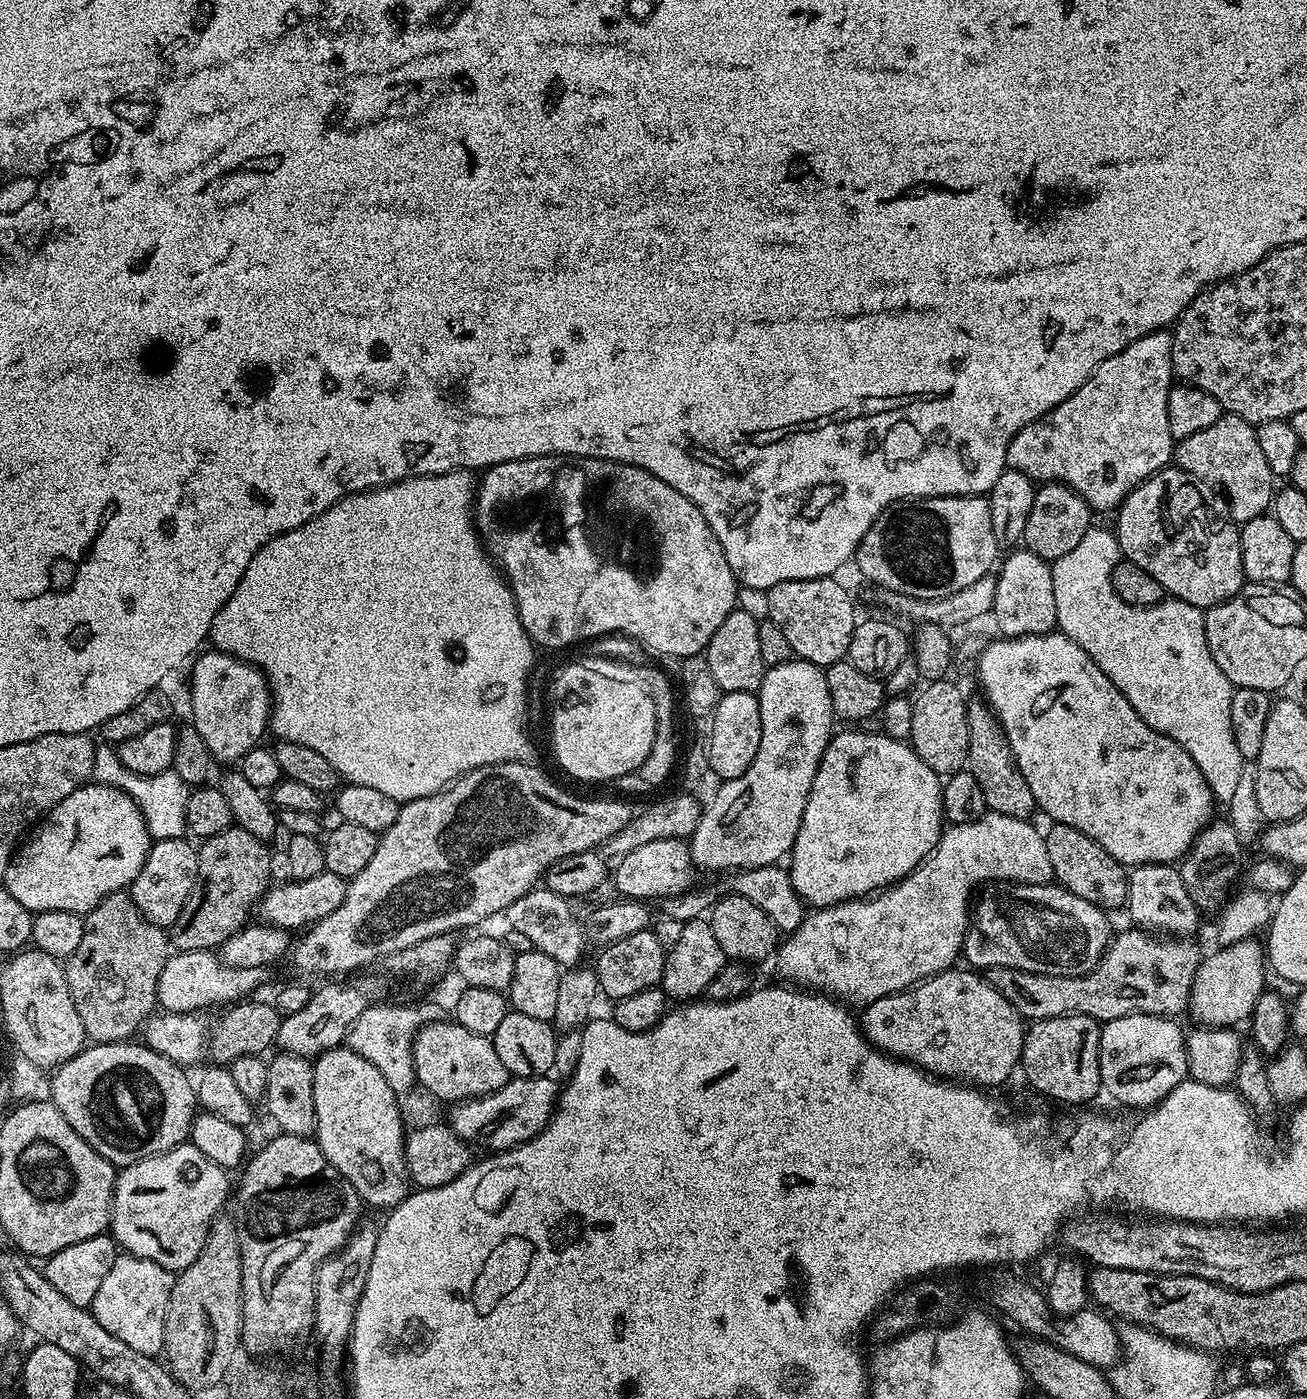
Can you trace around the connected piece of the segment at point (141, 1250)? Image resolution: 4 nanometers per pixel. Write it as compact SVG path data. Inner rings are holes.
M185 1142L171 1148L168 1152L159 1152L157 1156L151 1156L145 1160L140 1160L136 1164L123 1165L116 1174L116 1189L112 1195L112 1218L110 1221L110 1235L117 1245L127 1255L137 1256L138 1258L146 1258L150 1262L158 1262L158 1266L162 1266L166 1270L170 1270L173 1274L179 1274L183 1268L190 1266L190 1262L194 1262L194 1258L198 1258L198 1250L202 1250L202 1246L208 1237L208 1228L217 1216L221 1215L224 1199L229 1199L230 1184L228 1188L229 1173L223 1168L219 1168L214 1162L210 1162L210 1158L206 1158L206 1154L202 1154L202 1150L198 1150L190 1142Z

